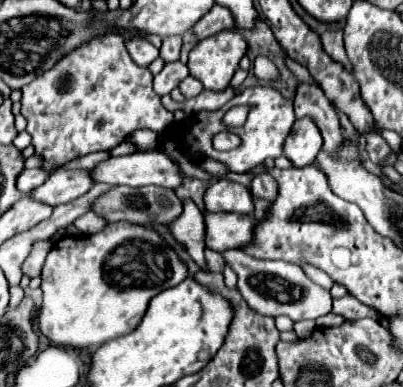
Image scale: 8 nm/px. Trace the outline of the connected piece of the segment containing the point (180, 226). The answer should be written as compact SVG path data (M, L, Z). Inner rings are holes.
M187 200L183 214L171 224L173 236L187 248L189 256L199 264L201 270L207 270L203 250L205 250L205 224L199 208Z

